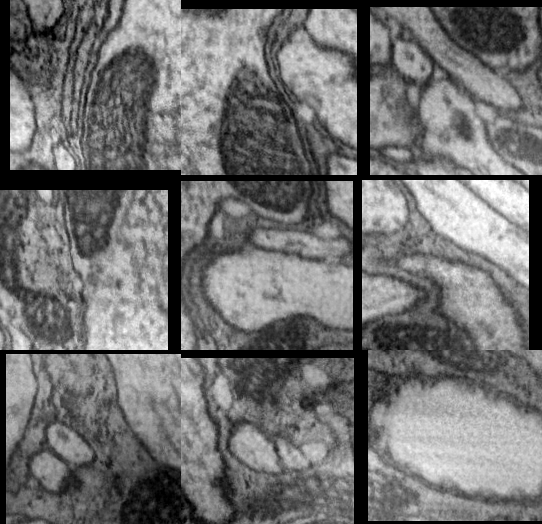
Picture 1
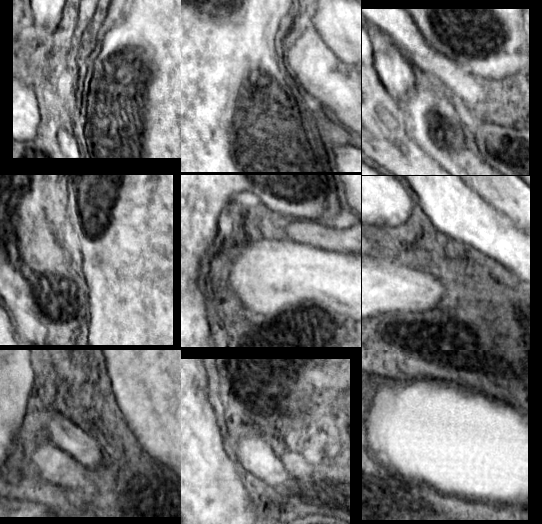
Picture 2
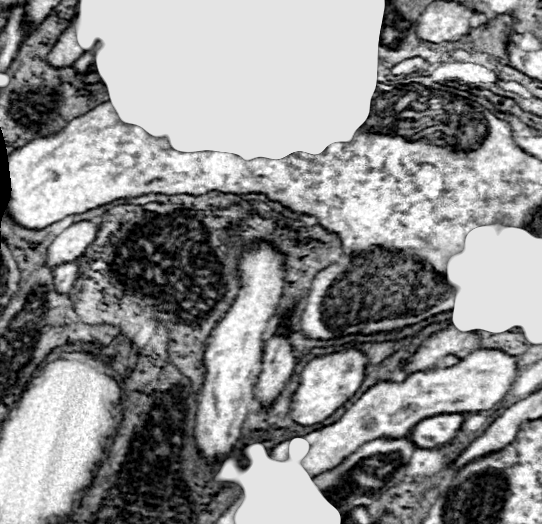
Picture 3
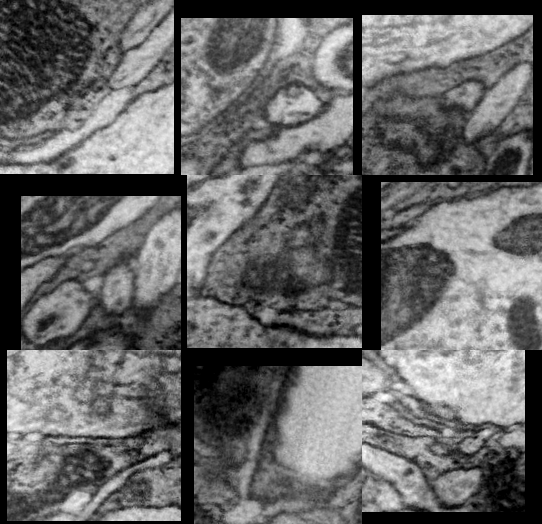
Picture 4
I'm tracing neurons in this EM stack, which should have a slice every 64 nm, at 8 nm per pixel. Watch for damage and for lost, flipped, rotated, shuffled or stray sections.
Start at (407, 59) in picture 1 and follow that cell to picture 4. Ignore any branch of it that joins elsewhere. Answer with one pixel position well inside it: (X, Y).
(297, 103)

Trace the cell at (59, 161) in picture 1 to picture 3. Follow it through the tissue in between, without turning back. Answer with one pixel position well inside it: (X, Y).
(415, 64)

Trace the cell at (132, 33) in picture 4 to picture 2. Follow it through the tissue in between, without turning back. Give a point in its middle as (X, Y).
(296, 466)

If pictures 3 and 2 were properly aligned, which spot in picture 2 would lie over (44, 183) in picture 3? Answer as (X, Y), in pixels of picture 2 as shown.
(218, 508)

